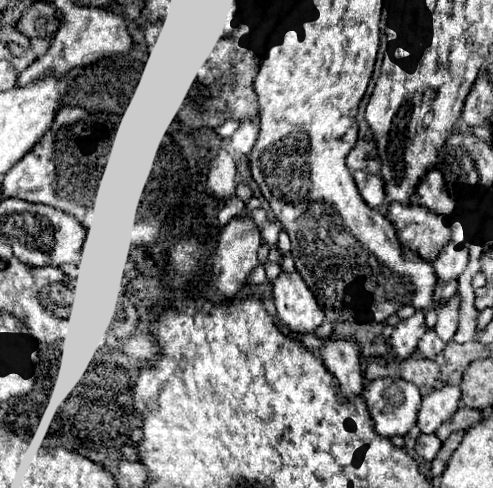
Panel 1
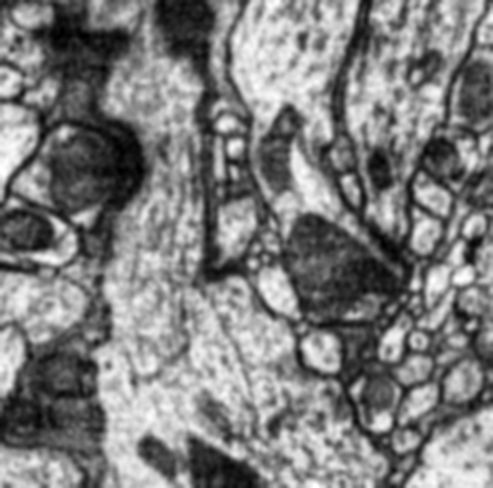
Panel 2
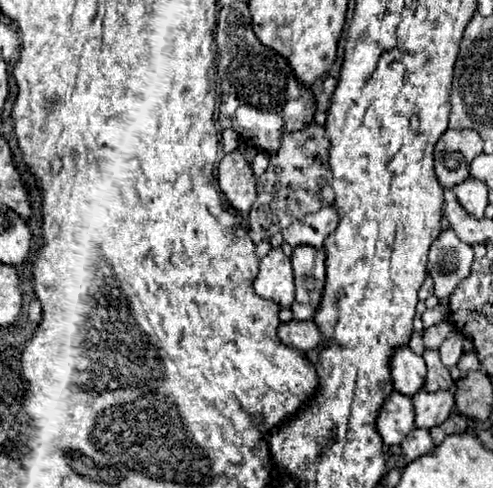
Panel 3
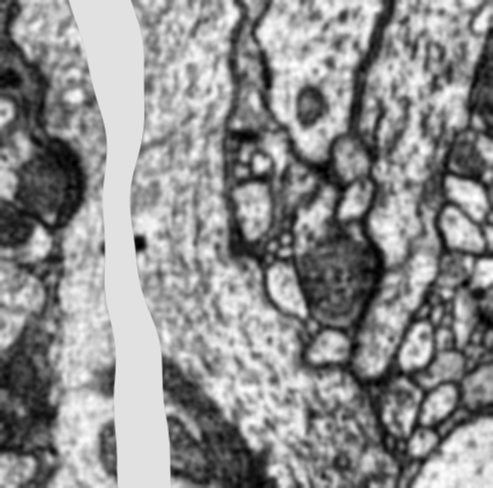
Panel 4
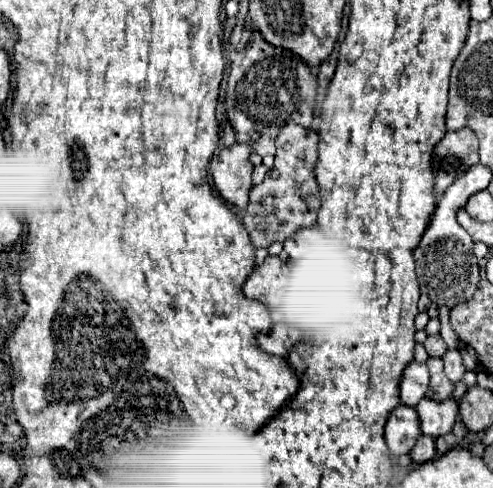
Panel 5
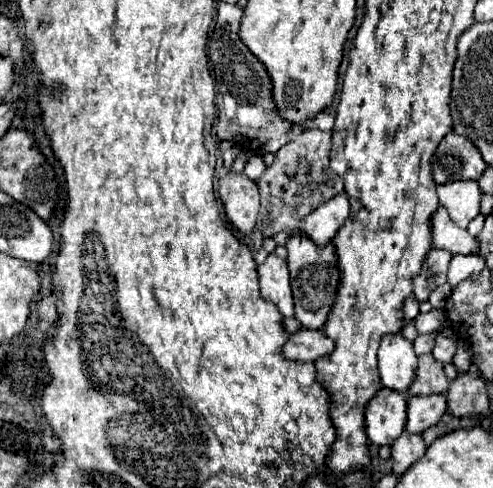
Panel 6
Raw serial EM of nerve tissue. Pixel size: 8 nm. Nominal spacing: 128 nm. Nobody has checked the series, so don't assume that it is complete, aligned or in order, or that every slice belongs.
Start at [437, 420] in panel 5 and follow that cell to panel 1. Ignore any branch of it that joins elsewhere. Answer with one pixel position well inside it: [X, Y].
[438, 407]

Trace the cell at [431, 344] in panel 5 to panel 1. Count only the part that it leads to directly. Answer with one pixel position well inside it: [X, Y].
[430, 345]

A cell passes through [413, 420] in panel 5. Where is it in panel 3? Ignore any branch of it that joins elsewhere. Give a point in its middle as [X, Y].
[397, 418]

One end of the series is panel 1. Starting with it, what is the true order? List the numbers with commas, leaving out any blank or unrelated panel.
1, 2, 4, 6, 3, 5

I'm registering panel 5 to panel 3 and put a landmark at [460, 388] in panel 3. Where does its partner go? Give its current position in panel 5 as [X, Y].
[458, 394]

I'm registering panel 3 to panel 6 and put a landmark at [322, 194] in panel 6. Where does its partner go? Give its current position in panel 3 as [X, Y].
[324, 188]

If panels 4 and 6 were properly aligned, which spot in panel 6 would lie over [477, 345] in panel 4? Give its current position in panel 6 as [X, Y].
[453, 348]

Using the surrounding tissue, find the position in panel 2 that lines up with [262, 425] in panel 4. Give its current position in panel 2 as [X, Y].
[234, 428]

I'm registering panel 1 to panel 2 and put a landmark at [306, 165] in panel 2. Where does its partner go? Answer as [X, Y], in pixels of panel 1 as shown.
[317, 169]

